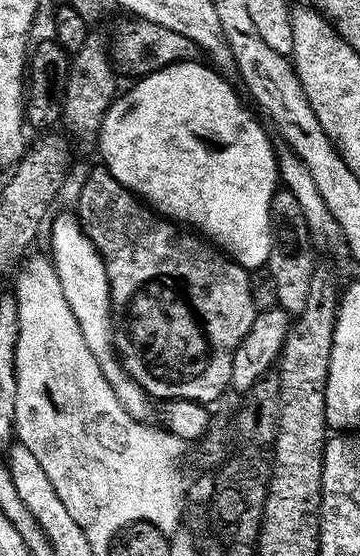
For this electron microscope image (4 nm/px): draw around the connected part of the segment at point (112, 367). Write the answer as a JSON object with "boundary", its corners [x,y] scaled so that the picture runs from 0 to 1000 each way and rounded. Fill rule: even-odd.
{"boundary":[[[200,381],[158,383],[147,396],[139,469],[156,486],[167,516],[178,527],[183,547],[194,547],[194,561],[206,561],[206,576],[217,576],[217,590],[239,612],[239,626],[261,640],[281,669],[317,698],[328,719],[361,739],[369,752],[389,759],[411,759],[425,725],[400,700],[344,665],[344,656],[317,635],[317,585],[311,586],[311,520],[300,516],[300,498],[278,455],[233,421],[222,396]]]}

